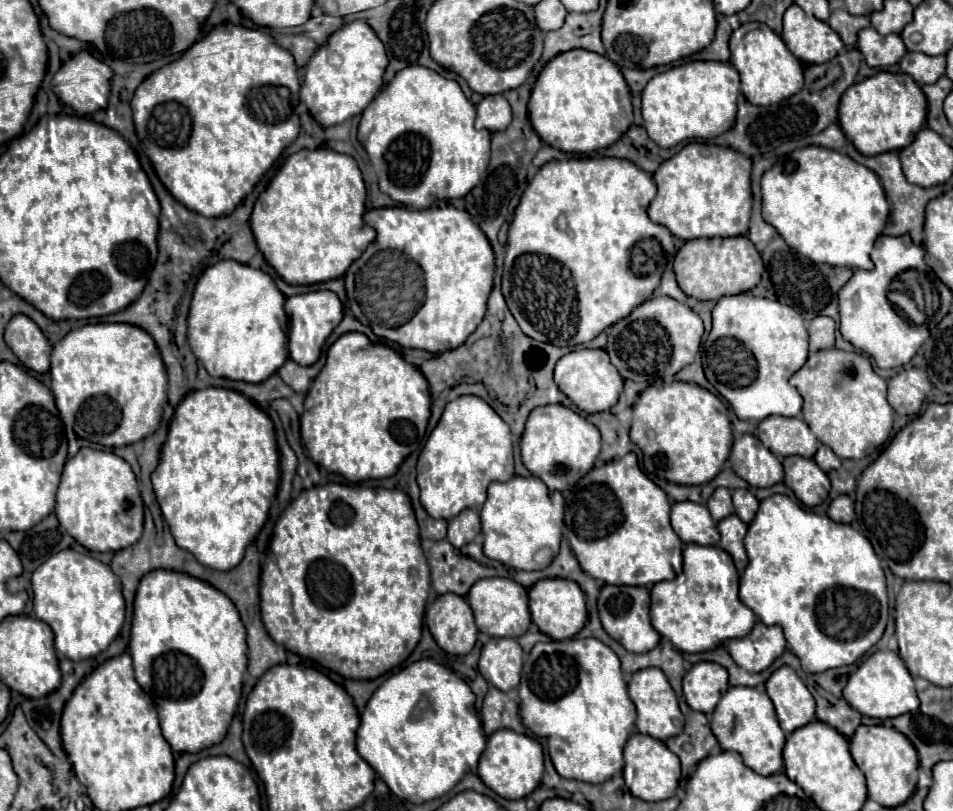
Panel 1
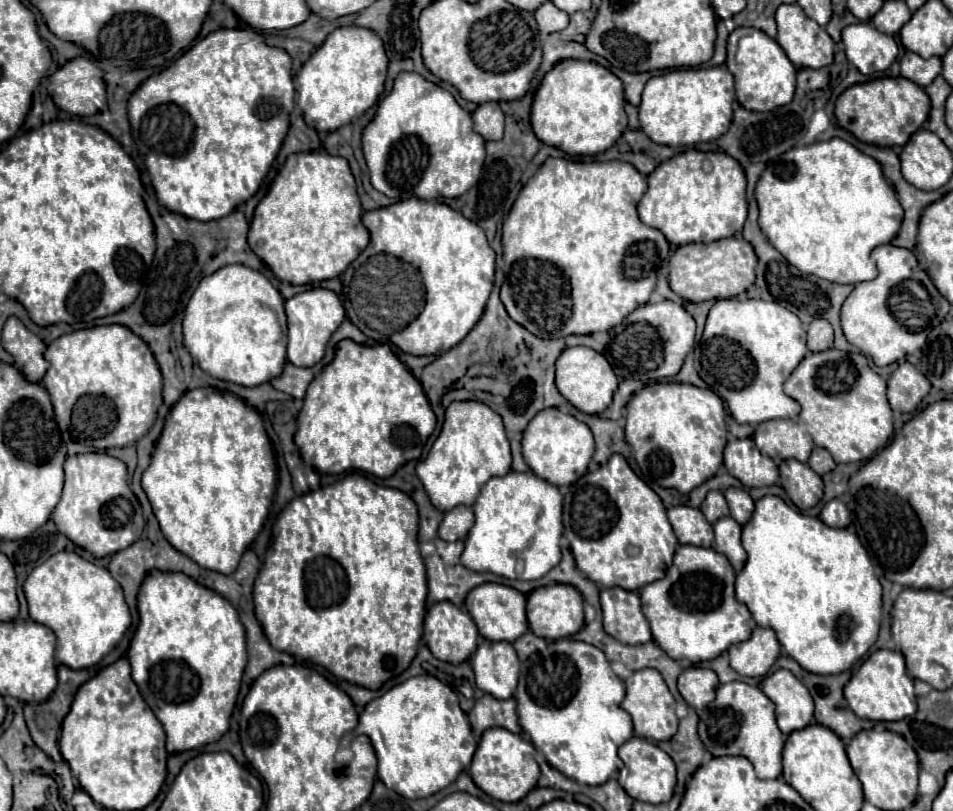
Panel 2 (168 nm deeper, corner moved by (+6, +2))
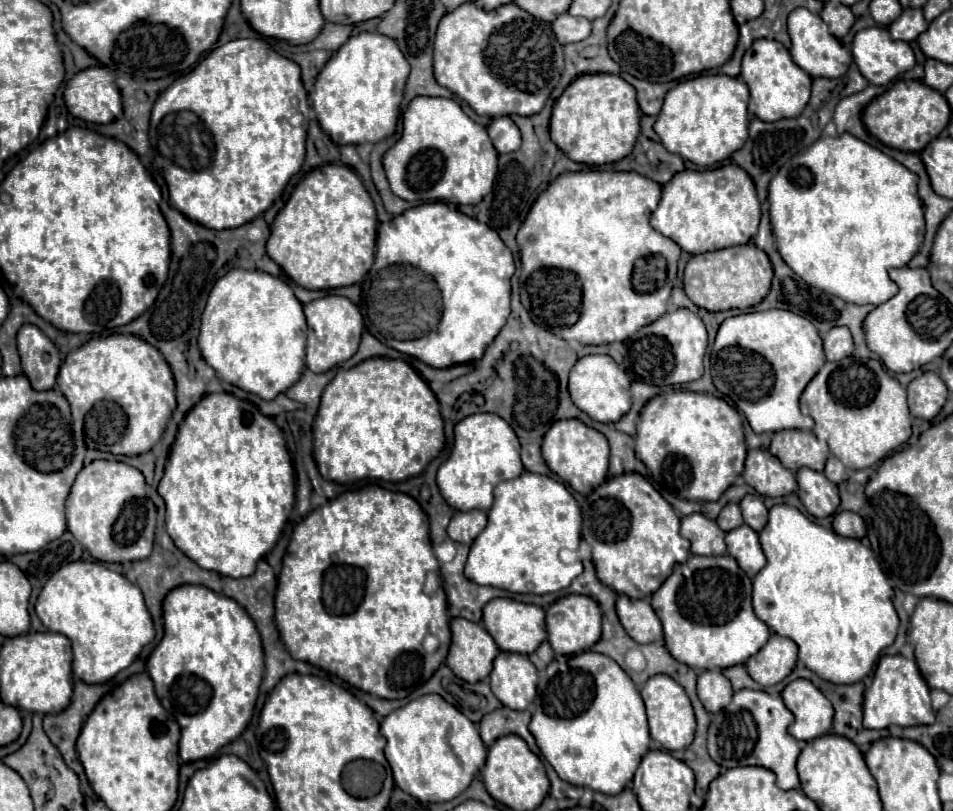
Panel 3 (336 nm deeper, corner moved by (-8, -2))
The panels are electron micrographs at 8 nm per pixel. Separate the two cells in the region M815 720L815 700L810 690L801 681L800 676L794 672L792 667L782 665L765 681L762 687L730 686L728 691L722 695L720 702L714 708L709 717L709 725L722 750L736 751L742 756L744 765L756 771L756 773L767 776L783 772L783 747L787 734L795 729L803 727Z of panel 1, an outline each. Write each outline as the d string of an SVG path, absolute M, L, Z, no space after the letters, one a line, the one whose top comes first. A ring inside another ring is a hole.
M782 665L763 685L774 705L778 724L785 734L815 720L815 700L792 667Z
M730 686L709 717L709 725L722 750L736 751L744 765L767 776L783 772L783 747L787 734L778 724L774 705L762 687Z

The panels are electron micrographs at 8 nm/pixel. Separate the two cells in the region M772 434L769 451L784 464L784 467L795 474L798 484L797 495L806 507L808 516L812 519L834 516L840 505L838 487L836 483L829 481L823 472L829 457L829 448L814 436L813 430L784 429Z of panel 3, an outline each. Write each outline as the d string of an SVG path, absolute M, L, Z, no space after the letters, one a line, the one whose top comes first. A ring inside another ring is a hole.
M784 429L773 432L769 451L794 474L800 468L823 472L829 448L814 436L813 430Z
M800 468L795 477L798 484L797 495L812 519L834 516L840 505L836 483L826 478L824 472Z

